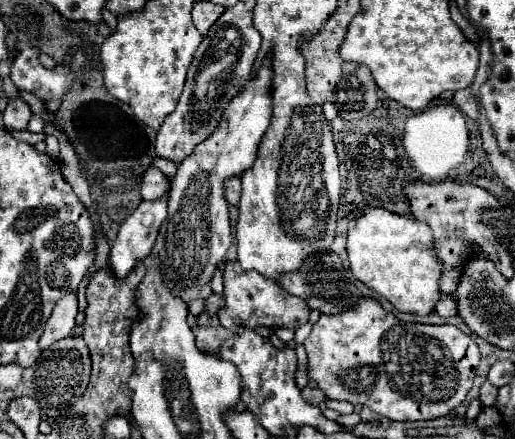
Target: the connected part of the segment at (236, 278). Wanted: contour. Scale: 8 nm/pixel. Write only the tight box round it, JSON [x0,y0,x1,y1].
[219,261,309,331]

